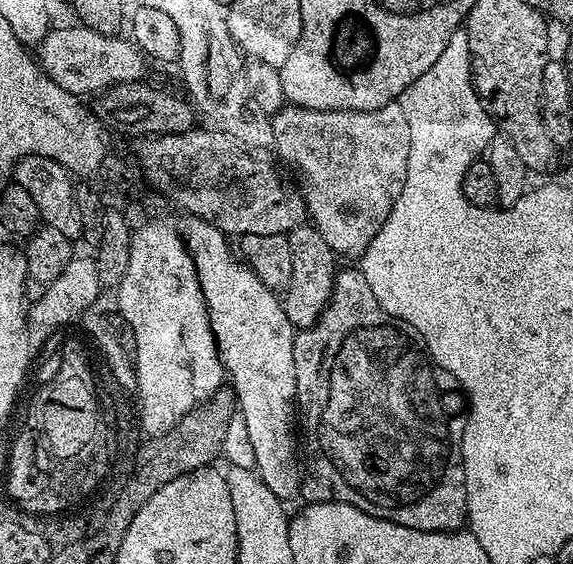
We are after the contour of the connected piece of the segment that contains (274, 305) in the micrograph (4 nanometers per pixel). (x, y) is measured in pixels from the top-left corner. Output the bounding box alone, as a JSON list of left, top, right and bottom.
[182,216,302,502]

